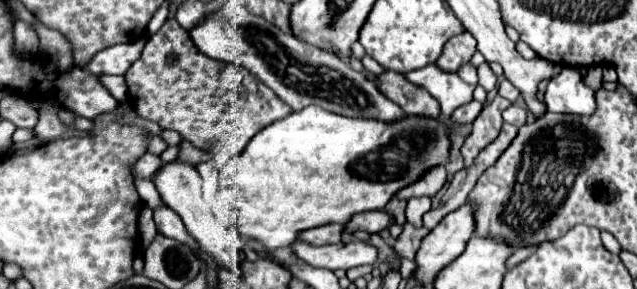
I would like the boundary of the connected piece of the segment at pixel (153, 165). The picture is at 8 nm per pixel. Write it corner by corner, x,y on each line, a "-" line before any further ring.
146,152
136,160
136,164
132,166
132,172
136,178
150,178
154,172
158,172
162,168
162,164
164,162
160,156

